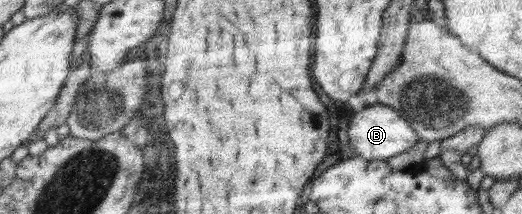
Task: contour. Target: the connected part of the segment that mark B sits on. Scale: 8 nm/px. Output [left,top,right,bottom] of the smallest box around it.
[348,104,420,160]

